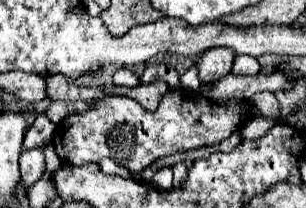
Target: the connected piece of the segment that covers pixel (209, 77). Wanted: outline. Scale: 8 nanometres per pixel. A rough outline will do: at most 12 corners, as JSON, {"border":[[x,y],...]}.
{"border":[[209,49],[199,61],[203,85],[231,73],[235,55],[229,49]]}

